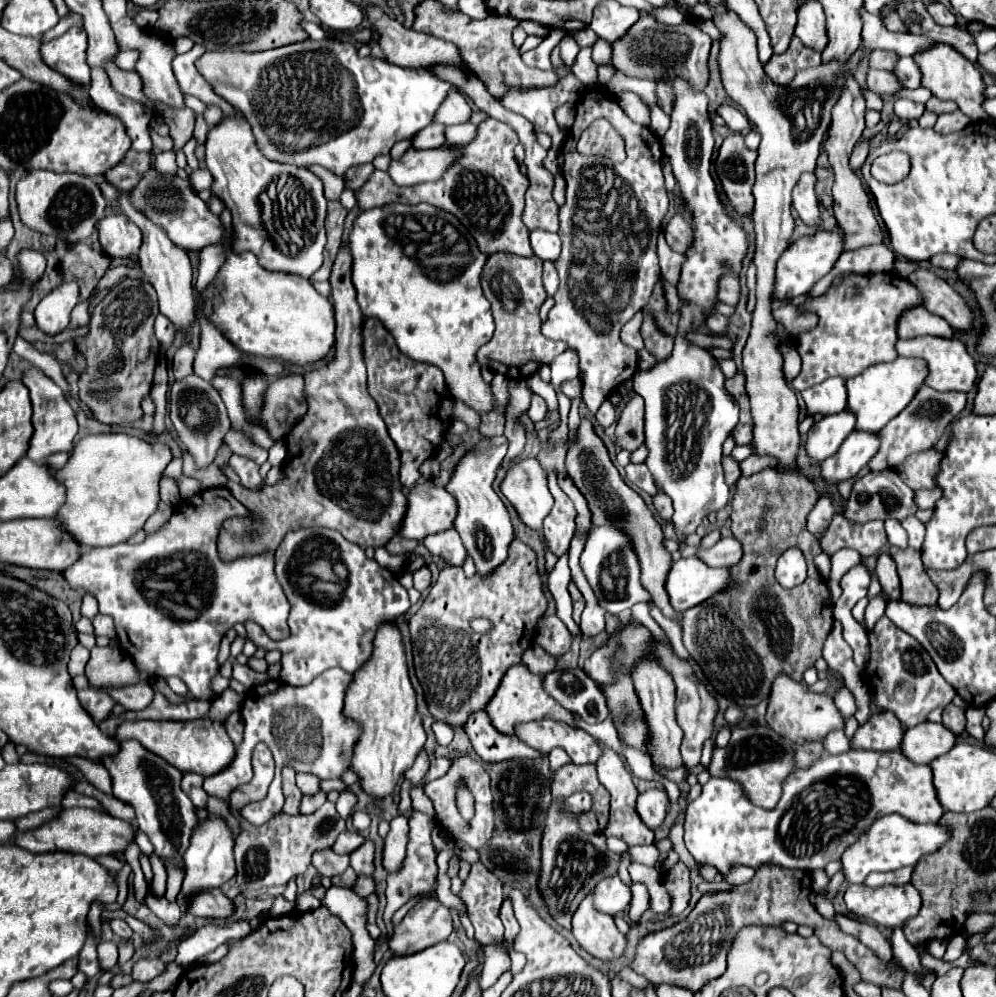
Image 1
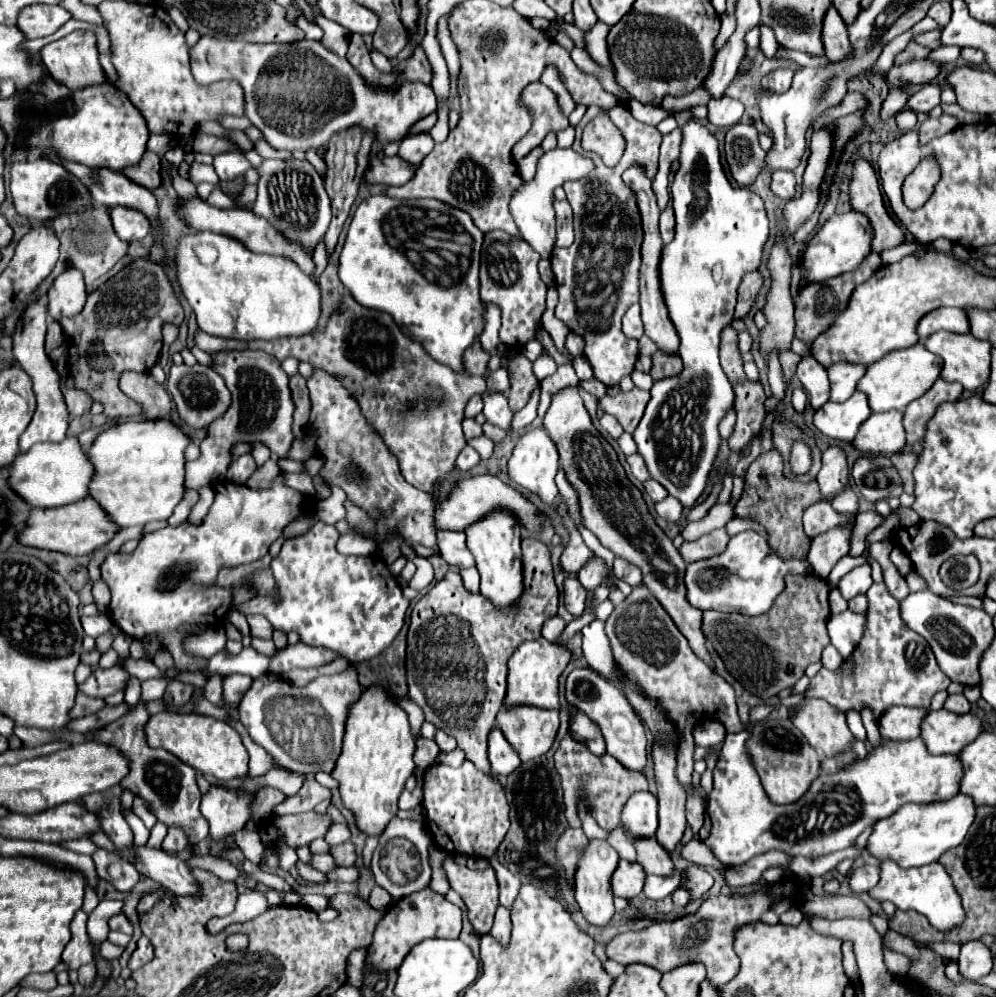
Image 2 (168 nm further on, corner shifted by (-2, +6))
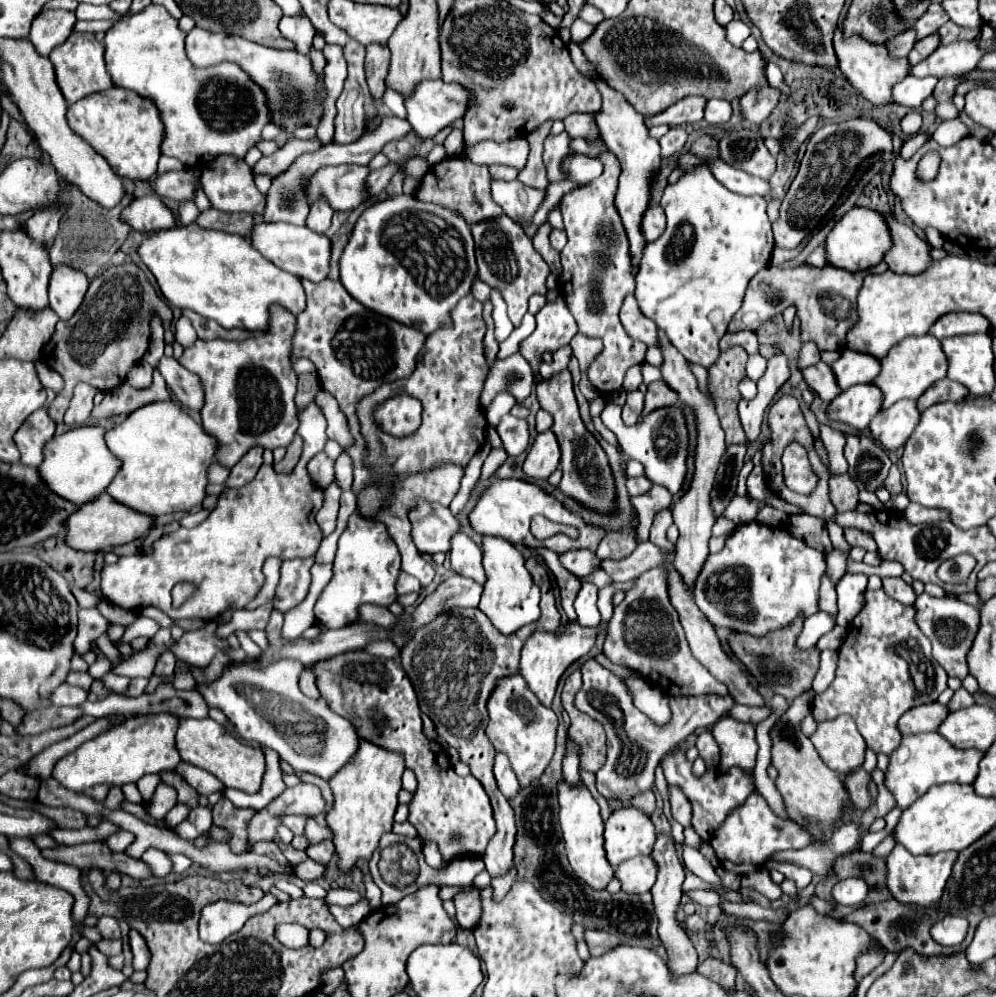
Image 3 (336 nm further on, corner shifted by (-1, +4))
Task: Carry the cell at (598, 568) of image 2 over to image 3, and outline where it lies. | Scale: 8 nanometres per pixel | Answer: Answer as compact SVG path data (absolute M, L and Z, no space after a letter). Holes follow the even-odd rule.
M583 584L583 588L577 594L575 600L577 610L577 622L581 626L597 626L601 622L601 614L597 610L597 586L595 584Z

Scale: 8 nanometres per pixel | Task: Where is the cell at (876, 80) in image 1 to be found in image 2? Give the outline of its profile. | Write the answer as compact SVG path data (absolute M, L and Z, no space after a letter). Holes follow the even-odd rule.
M914 60L902 66L892 66L886 72L886 84L888 86L904 86L904 84L920 86L936 76L938 76L938 64L930 60Z

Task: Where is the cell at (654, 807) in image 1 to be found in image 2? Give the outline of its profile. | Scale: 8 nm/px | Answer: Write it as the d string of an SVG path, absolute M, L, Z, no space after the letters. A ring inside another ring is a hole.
M636 792L622 810L620 826L632 836L654 836L658 828L656 796L650 792Z

